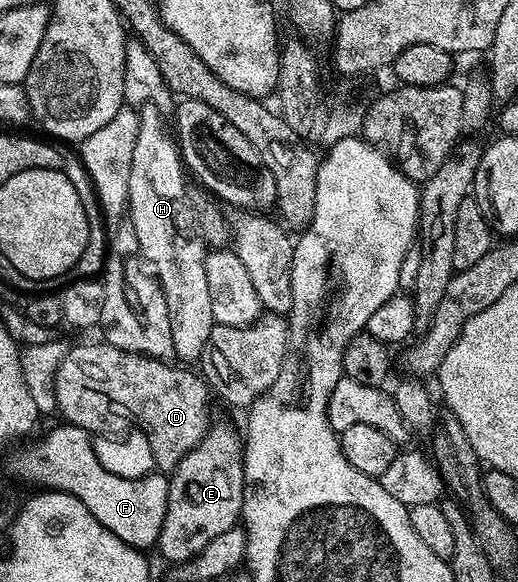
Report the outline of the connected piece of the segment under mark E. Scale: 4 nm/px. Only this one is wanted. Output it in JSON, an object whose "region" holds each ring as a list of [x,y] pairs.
{"region":[[[228,421],[209,424],[204,438],[177,463],[168,477],[168,502],[158,550],[171,563],[188,561],[204,550],[222,531],[237,528],[244,511],[244,443],[242,433]]]}

